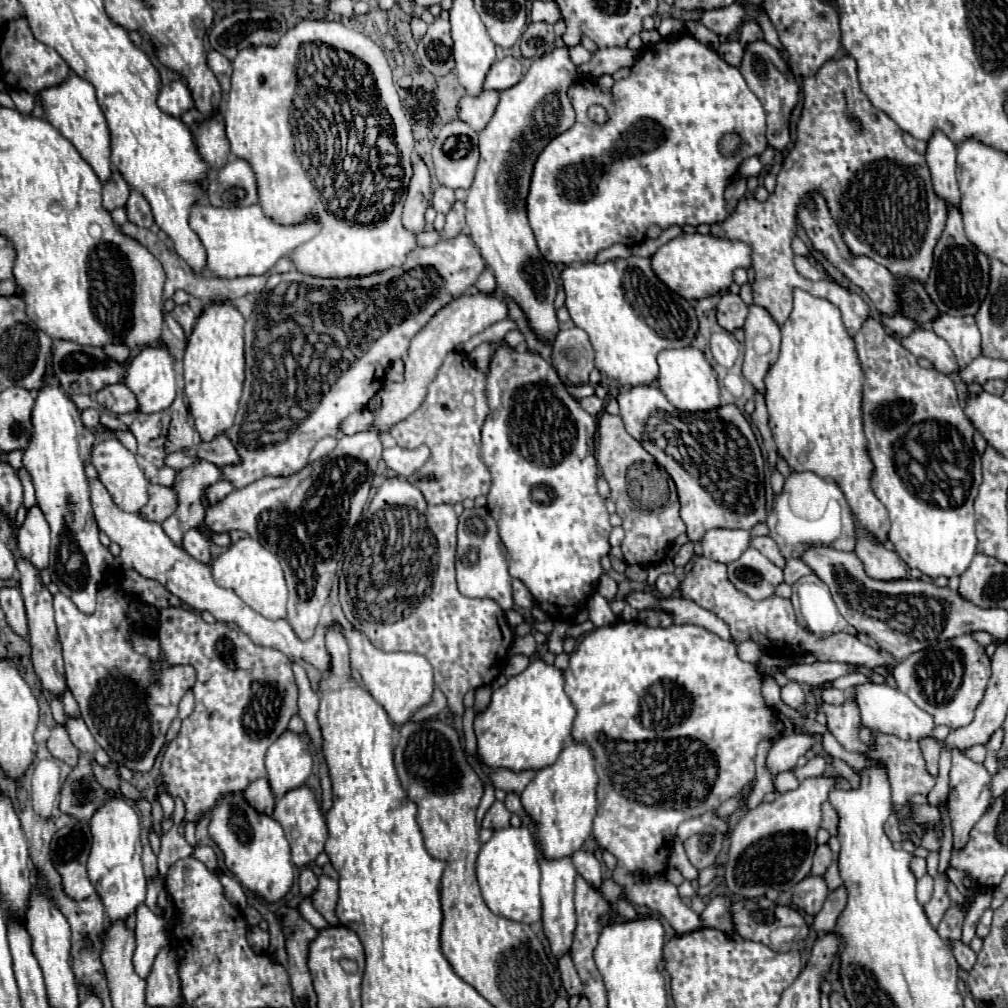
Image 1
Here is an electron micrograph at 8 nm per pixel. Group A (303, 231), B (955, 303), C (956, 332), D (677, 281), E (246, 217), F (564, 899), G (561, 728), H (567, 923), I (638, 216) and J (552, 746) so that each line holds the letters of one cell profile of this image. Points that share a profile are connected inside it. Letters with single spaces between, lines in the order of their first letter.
A E
B
C
D
F H
G J
I

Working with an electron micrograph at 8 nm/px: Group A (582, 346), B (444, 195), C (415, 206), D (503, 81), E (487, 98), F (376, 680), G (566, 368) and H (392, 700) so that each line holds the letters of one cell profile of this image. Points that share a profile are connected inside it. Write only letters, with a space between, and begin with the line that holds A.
A G
B
C
D
E
F H

